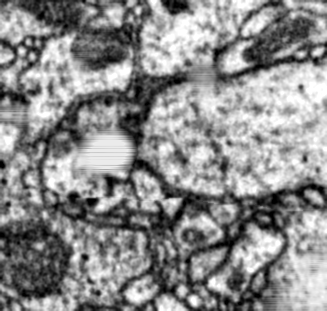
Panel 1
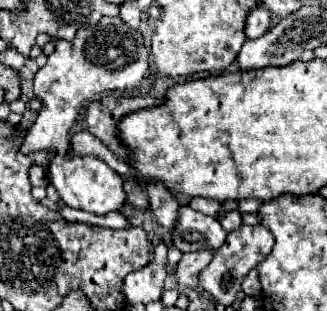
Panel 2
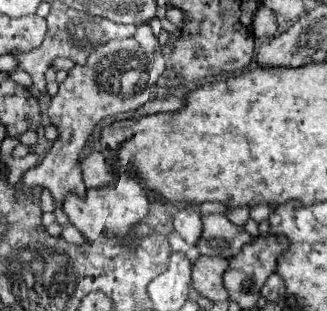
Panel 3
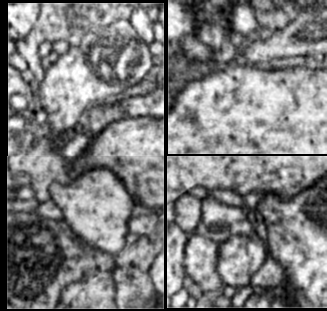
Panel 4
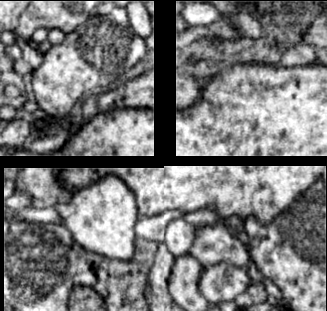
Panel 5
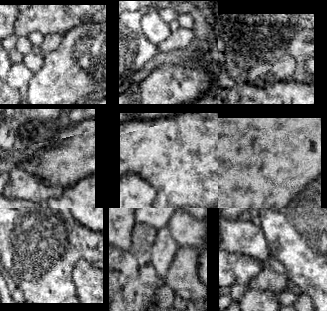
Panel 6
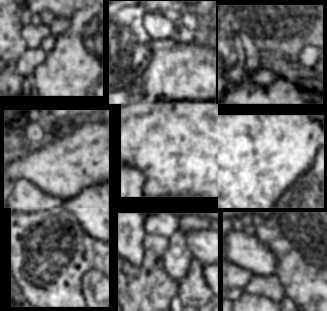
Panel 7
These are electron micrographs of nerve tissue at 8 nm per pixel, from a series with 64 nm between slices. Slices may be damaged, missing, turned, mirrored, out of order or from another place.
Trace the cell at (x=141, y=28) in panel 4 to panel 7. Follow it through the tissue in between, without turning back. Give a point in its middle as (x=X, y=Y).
(x=158, y=26)

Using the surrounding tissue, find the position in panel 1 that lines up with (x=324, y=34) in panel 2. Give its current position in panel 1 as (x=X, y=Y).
(x=315, y=33)

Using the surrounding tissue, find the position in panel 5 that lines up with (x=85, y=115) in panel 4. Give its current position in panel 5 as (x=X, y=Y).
(x=76, y=106)

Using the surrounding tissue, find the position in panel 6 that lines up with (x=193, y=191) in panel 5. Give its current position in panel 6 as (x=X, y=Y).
(x=217, y=187)

